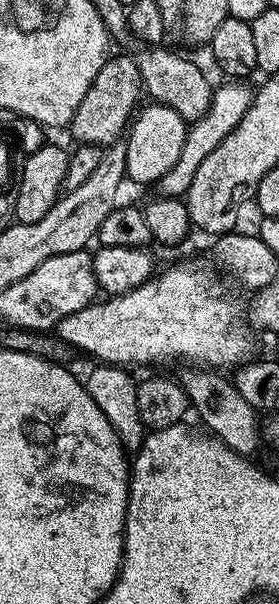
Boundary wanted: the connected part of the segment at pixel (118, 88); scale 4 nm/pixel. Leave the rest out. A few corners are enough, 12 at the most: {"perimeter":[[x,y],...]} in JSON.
{"perimeter":[[107,57],[69,133],[107,148],[127,133],[144,87],[137,57]]}

